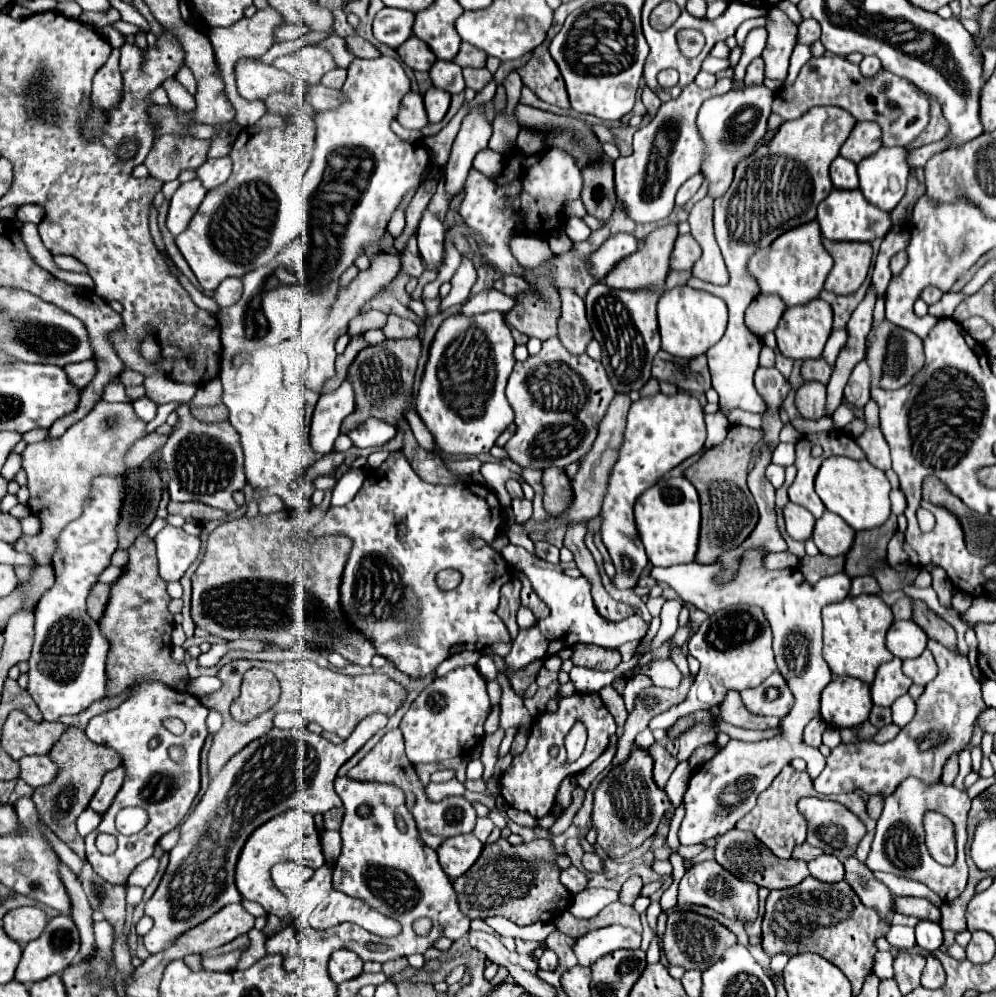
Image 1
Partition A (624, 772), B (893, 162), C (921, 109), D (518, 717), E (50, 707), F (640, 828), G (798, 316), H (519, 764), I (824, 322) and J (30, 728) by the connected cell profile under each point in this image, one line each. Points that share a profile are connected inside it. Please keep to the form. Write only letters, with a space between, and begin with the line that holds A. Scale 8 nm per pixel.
A F
B
C
D
E
G I
H
J

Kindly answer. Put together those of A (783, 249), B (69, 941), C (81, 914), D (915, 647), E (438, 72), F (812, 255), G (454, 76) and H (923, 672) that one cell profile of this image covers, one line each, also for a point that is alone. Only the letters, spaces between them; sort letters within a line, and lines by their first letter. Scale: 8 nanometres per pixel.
A F
B
C
D
E G
H

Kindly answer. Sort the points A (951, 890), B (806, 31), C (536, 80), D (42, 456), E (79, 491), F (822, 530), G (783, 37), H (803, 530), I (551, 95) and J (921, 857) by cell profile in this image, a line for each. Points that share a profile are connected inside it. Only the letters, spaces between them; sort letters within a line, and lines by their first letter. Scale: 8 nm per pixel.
A J
B
C I
D E
F
G
H

